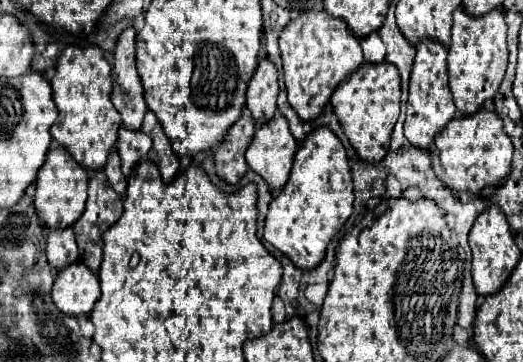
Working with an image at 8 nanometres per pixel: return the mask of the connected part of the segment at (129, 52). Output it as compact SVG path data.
M127 27L115 45L113 53L113 91L111 99L123 117L123 127L139 129L147 103L143 99L141 79L135 69L135 29Z

